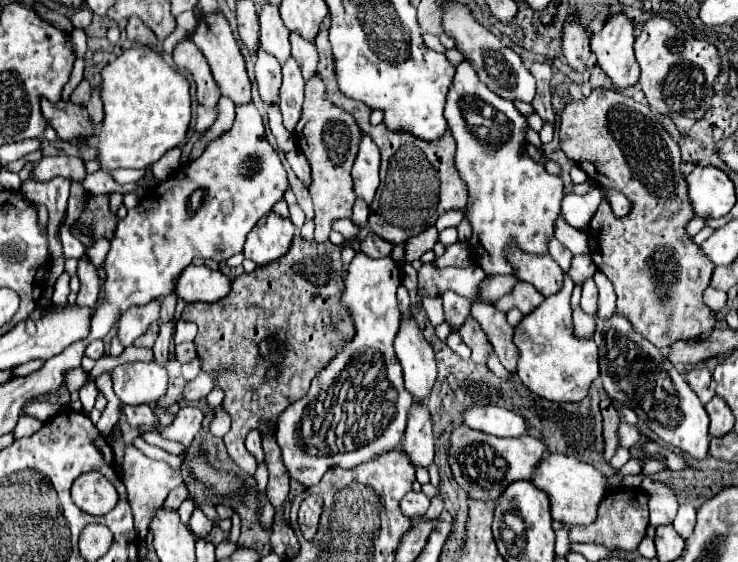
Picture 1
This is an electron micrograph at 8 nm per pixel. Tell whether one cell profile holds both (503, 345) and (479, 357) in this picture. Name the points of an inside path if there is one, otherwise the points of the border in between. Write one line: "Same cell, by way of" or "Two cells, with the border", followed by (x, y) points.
Two cells, with the border (471, 314), (482, 326), (484, 333), (488, 336), (488, 341), (492, 344), (493, 350)

